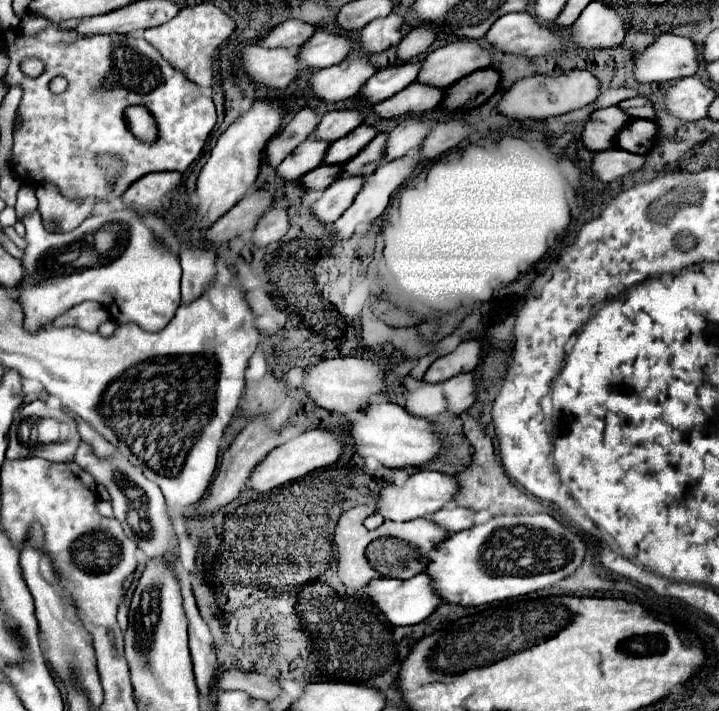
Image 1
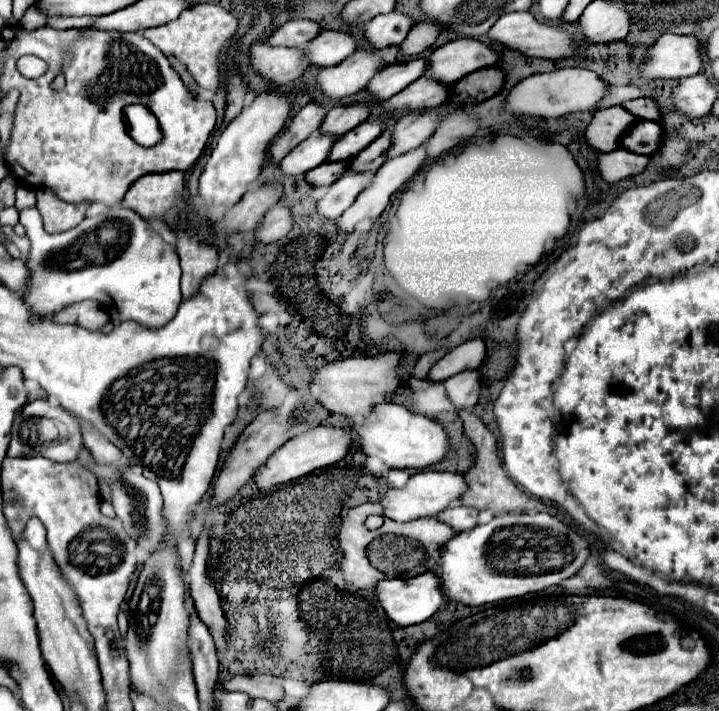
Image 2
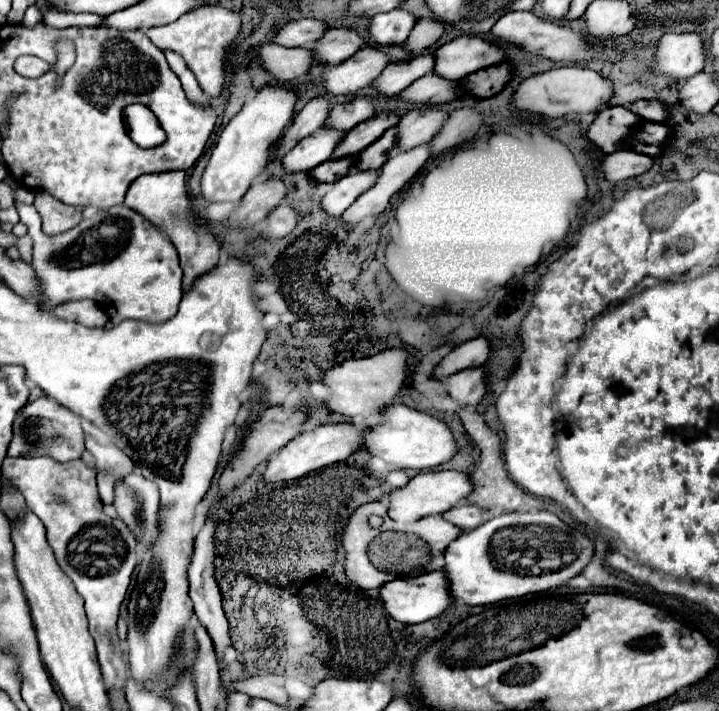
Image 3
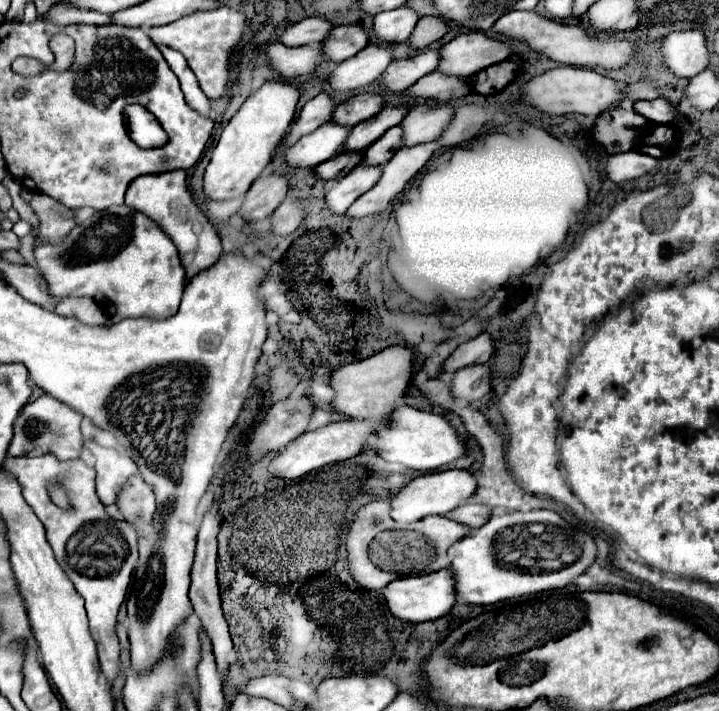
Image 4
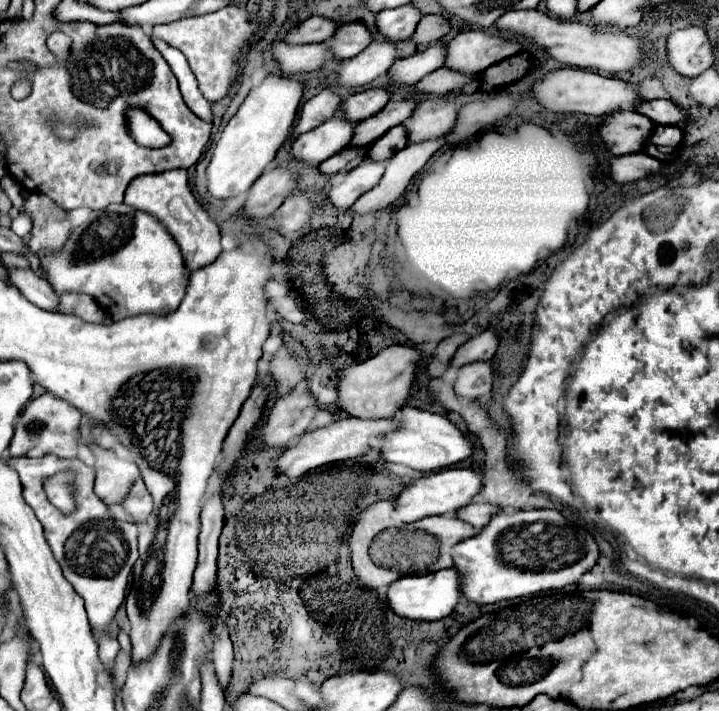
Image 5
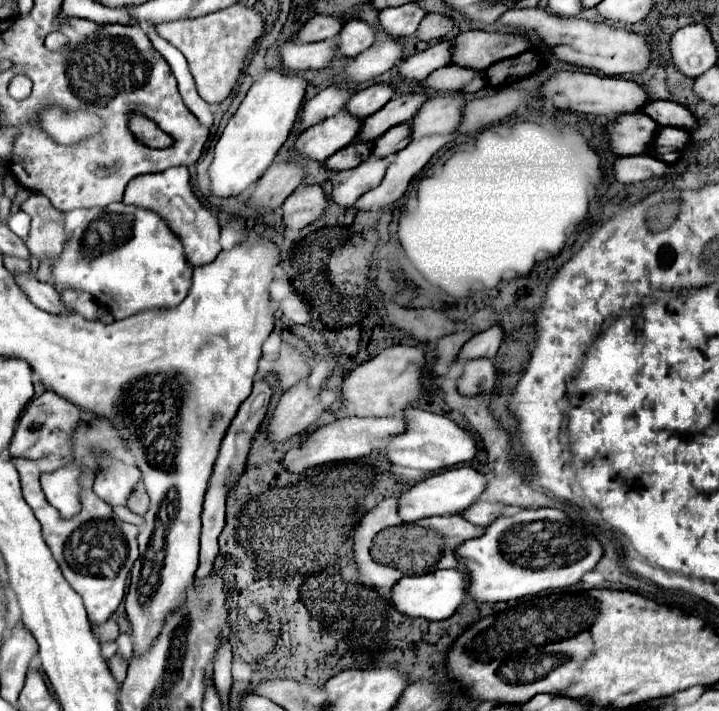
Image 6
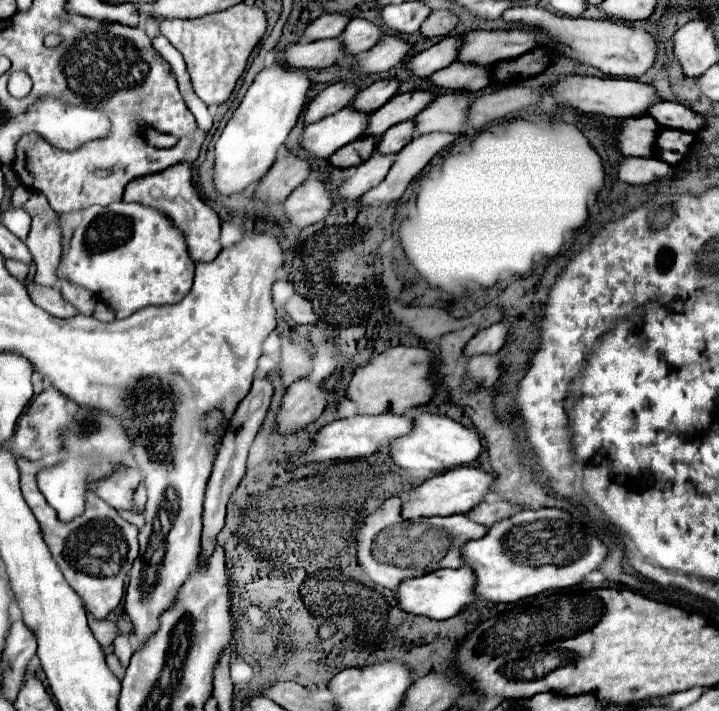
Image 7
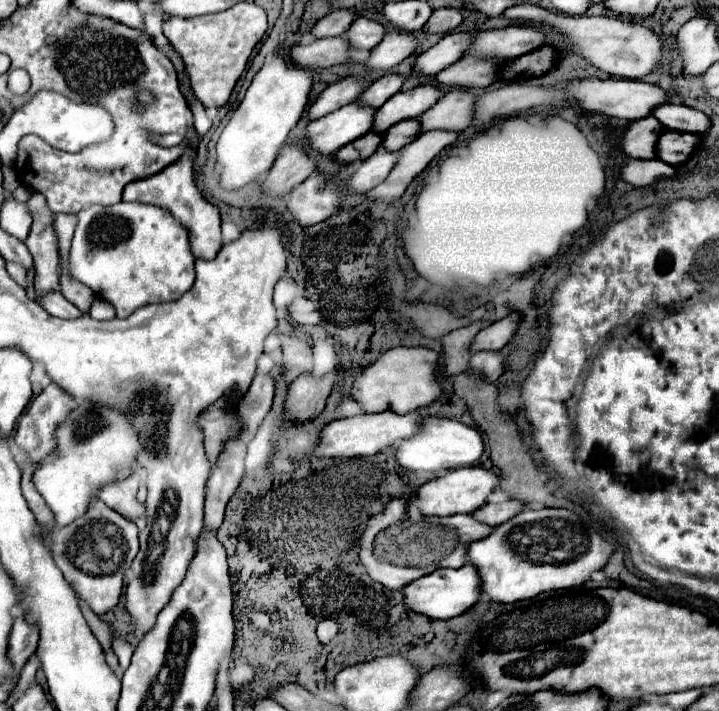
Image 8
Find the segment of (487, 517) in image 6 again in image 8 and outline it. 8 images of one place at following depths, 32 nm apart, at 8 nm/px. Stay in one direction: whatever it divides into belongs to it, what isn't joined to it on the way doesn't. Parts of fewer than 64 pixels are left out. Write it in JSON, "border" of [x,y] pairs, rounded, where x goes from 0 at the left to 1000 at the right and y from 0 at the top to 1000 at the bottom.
{"border":[[[704,703],[704,706],[693,706],[693,709],[679,706],[679,709],[673,709],[673,714],[662,717],[656,726],[668,734],[690,740],[690,737],[701,737],[701,731],[709,731],[723,717],[732,717],[732,709],[723,703]]]}

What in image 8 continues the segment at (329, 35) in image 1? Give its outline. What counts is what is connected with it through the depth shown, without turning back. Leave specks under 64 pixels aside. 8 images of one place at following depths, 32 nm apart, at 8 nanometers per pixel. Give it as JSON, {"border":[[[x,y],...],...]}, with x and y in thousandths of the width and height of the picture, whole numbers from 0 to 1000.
{"border":[[[495,25],[484,39],[481,51],[492,68],[517,70],[523,62],[529,62],[529,56],[534,53],[534,45],[537,45],[537,37],[531,37],[529,31],[512,28],[512,25]]]}

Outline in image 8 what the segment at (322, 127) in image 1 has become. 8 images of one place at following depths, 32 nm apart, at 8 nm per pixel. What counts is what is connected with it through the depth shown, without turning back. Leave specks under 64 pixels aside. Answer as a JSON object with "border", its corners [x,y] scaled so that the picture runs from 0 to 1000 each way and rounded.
{"border":[[[537,104],[531,110],[526,110],[503,135],[501,141],[517,152],[529,152],[542,135],[548,135],[551,129],[556,129],[562,118],[562,107],[559,104]]]}

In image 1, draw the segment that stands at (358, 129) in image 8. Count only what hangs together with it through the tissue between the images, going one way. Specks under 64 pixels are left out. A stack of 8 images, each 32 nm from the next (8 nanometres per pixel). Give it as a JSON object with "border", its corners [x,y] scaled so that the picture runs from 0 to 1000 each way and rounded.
{"border":[[[437,188],[428,191],[428,197],[423,197],[423,203],[414,203],[414,208],[392,225],[392,231],[384,236],[387,245],[395,253],[412,253],[412,250],[423,248],[426,242],[431,242],[434,236],[439,236],[451,228],[456,205],[459,205],[459,200],[445,197]]]}

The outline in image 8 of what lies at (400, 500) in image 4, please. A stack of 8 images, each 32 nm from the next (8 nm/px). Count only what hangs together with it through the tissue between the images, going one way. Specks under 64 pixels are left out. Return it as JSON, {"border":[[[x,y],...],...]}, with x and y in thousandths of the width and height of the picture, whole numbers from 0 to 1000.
{"border":[[[651,655],[637,658],[631,664],[623,664],[618,672],[606,672],[584,684],[576,700],[567,700],[573,714],[590,726],[629,726],[629,723],[656,723],[662,714],[670,714],[676,709],[676,700],[693,689],[695,672],[670,655]]]}

